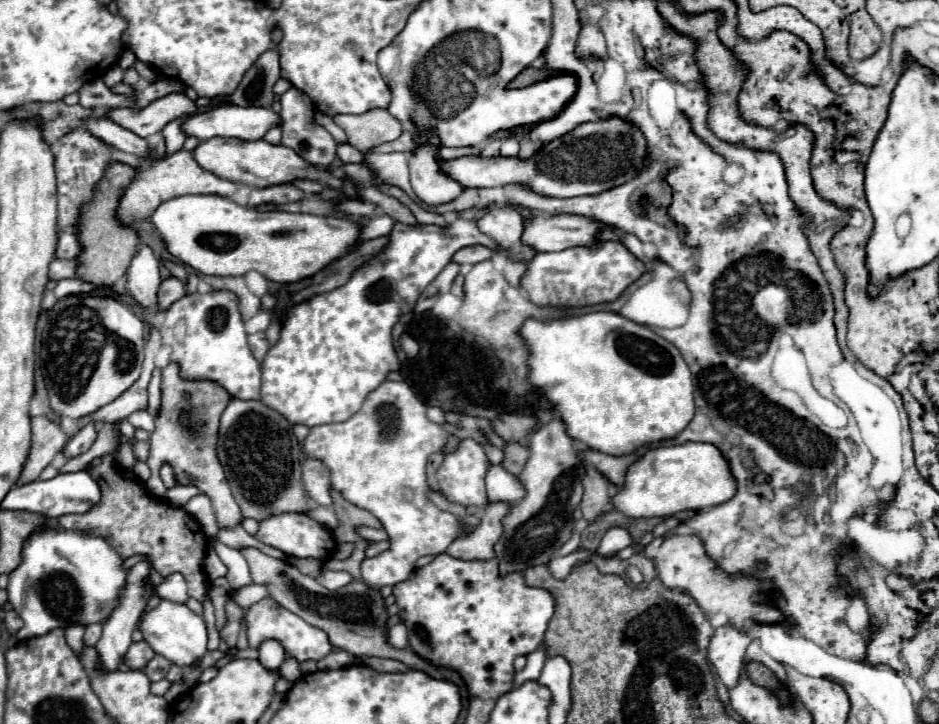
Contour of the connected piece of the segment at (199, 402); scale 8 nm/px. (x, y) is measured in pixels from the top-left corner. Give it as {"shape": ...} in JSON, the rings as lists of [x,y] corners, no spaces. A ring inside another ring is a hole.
{"shape":[[[168,364],[162,372],[162,402],[160,402],[160,412],[154,418],[156,428],[148,440],[150,442],[150,458],[146,462],[152,470],[152,476],[148,478],[146,486],[154,496],[158,494],[158,486],[160,486],[158,470],[164,462],[168,462],[174,468],[174,476],[176,476],[178,484],[194,484],[210,498],[220,528],[236,526],[242,522],[240,508],[230,492],[224,470],[216,458],[216,432],[218,432],[220,416],[228,402],[230,402],[230,394],[216,382],[182,380],[178,374],[178,364]],[[184,408],[190,412],[190,422],[192,422],[190,430],[186,430],[178,420],[178,414]]]}

